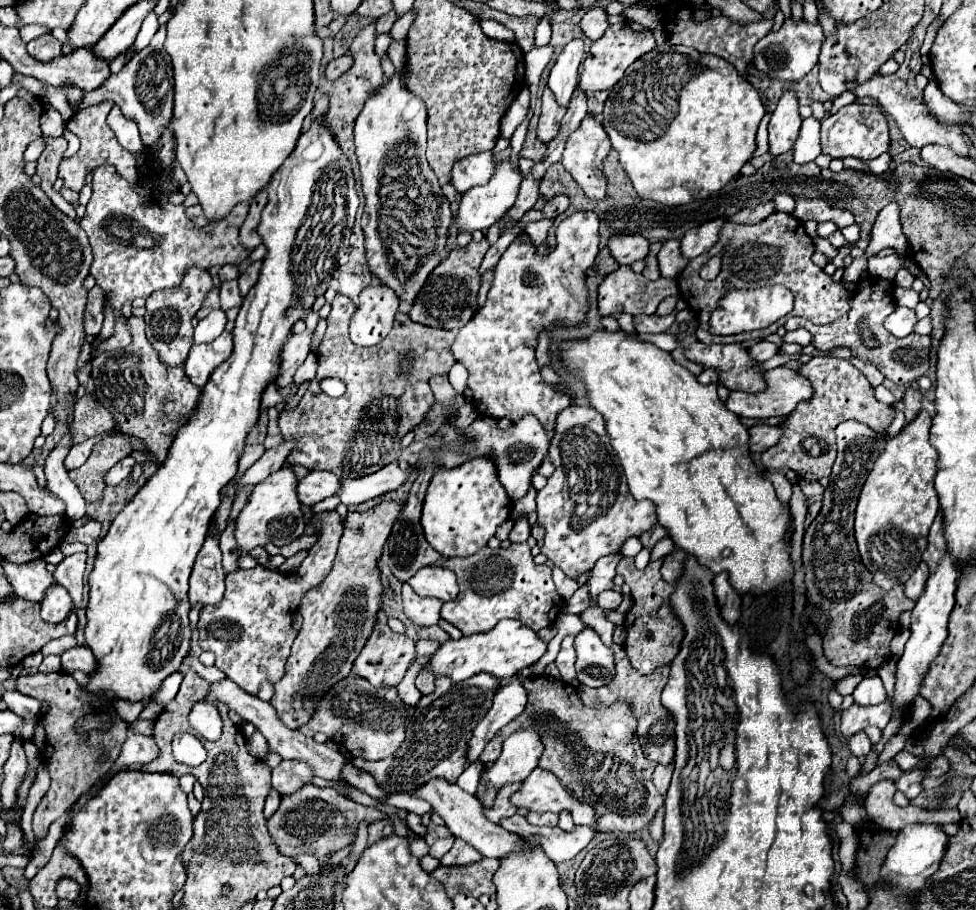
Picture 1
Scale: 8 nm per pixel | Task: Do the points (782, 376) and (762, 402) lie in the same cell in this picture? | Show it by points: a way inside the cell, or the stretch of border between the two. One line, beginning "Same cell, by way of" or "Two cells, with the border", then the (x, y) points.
Same cell, by way of (774, 389)

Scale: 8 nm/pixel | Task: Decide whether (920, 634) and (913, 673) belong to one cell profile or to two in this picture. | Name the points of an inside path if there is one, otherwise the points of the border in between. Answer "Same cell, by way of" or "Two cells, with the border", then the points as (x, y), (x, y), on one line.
Same cell, by way of (910, 654)

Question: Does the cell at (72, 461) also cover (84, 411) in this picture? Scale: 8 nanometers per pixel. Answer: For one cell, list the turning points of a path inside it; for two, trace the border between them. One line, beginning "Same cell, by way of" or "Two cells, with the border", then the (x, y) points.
Two cells, with the border (71, 447), (79, 444), (80, 442), (84, 442), (90, 438), (102, 436)

